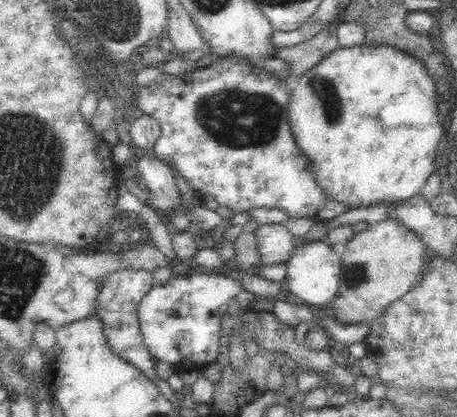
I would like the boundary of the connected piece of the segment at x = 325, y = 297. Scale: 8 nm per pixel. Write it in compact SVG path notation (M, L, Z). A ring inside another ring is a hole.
M324 236L317 240L297 246L286 261L286 279L290 291L308 305L317 305L325 309L327 303L337 295L339 273L341 273L341 255L335 253L332 245Z

